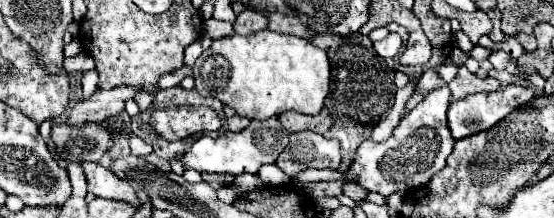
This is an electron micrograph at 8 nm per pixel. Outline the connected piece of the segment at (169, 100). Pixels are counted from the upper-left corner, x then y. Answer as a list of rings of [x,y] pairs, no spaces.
[[[173,86],[167,90],[159,90],[155,100],[155,106],[179,106],[179,104],[209,104],[223,116],[223,104],[217,98],[203,98],[195,88],[185,90],[181,86]]]

